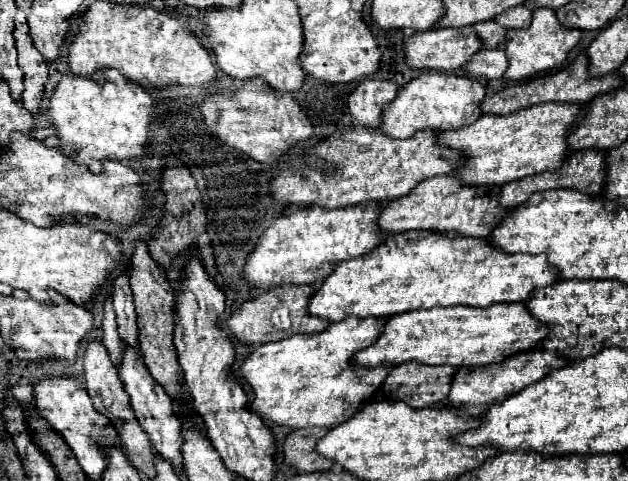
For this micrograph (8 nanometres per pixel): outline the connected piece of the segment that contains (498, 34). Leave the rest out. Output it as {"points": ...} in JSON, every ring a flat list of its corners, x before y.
{"points":[[493,21,475,23,479,39,483,39,485,49,503,49,505,47,505,29]]}

